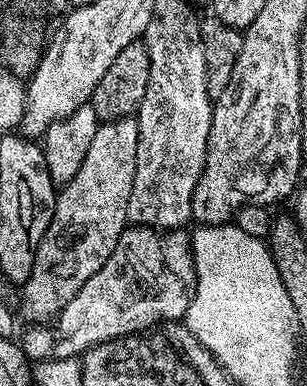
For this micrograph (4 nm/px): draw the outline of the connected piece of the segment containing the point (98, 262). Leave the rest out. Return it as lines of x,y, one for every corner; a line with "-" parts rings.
138,119
100,123
85,153
85,162
81,162
81,170
77,170
73,182
58,189
55,213
41,238
37,258
33,258
33,274
21,286
21,316
28,320
28,325
43,326
54,321
77,290
81,290
81,286
105,266
105,258
113,254
119,235
129,224
127,207
137,170
138,137

